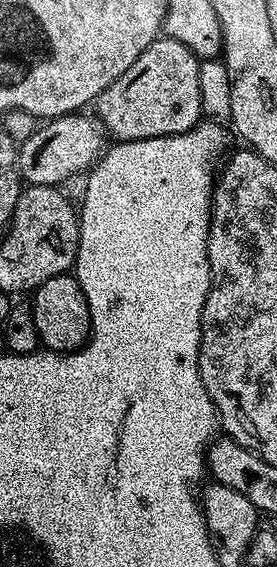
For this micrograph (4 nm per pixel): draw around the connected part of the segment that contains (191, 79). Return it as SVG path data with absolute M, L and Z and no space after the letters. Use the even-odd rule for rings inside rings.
M158 38L94 102L95 115L98 117L105 133L113 141L145 140L159 136L173 136L189 132L195 124L201 123L200 107L204 104L204 96L200 93L200 67L201 61L190 51L187 46L177 40Z

